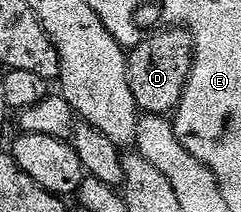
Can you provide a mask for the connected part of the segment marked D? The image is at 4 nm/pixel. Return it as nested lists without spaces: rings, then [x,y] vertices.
[[[184,27],[158,29],[145,36],[136,47],[128,52],[127,77],[131,93],[135,93],[138,112],[146,115],[164,115],[176,112],[185,87],[189,84],[189,74],[193,68],[195,48],[193,34]]]

